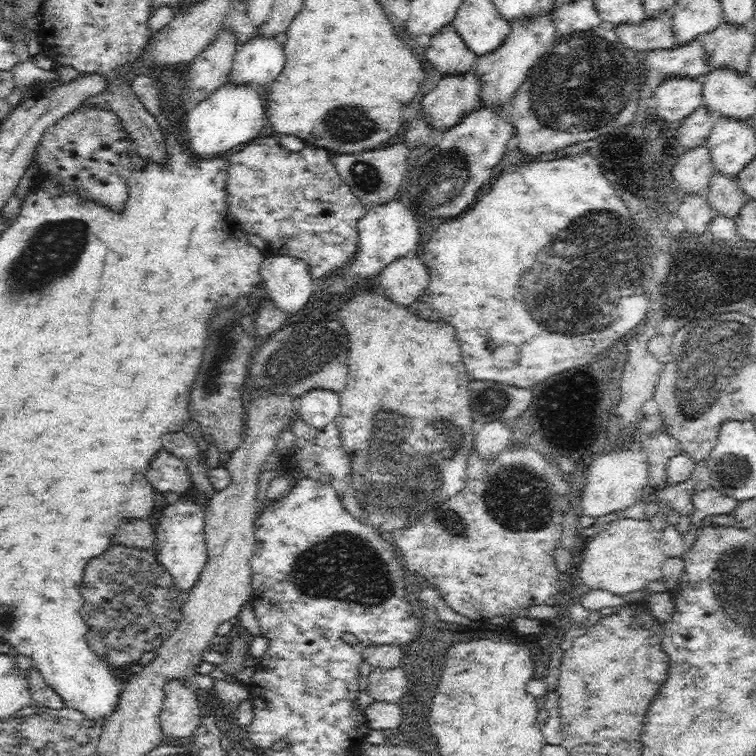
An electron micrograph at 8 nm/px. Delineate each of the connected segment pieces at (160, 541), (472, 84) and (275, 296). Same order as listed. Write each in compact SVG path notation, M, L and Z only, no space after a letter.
M177 496L172 506L166 506L155 530L155 555L168 573L172 574L174 585L180 592L190 591L198 583L200 574L206 567L207 544L205 541L205 514L204 505L198 503L196 497Z
M475 69L468 70L466 74L446 74L436 84L436 88L430 90L424 96L421 105L421 113L430 127L436 129L451 129L457 126L462 118L465 118L471 111L481 106L480 90L482 81L475 75Z
M267 254L261 264L261 279L270 300L290 316L302 312L308 298L317 291L317 281L311 277L308 263L293 256Z

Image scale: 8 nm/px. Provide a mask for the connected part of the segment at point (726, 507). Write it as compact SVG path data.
M712 486L694 494L693 512L689 515L691 524L700 524L706 516L728 514L740 504L735 498L728 496Z

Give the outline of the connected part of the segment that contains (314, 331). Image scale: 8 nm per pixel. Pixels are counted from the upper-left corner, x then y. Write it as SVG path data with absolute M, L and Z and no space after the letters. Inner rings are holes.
M318 320L318 322L297 322L285 326L280 331L276 331L252 357L252 368L249 371L248 383L253 388L271 392L276 396L288 394L297 400L308 390L322 388L339 393L347 386L348 371L348 333L339 321Z

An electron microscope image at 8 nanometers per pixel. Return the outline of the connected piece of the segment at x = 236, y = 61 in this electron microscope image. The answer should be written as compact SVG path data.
M258 34L239 45L233 56L229 82L260 89L266 98L272 82L284 68L283 44L280 45L278 37L264 38Z

